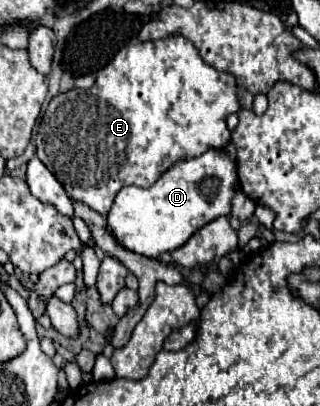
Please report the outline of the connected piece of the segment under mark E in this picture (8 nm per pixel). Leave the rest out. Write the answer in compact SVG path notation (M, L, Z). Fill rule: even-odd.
M172 35L158 41L128 43L96 73L90 89L72 89L50 101L36 135L36 155L64 185L70 199L78 199L106 217L122 187L150 187L162 173L172 169L176 161L200 157L200 153L208 149L224 149L230 139L226 117L240 109L236 79L230 73L212 69L186 37Z

